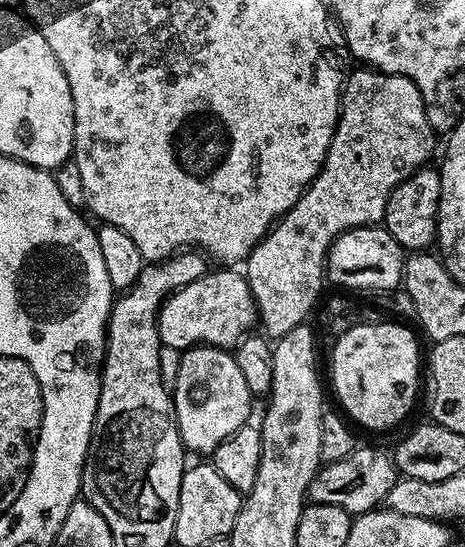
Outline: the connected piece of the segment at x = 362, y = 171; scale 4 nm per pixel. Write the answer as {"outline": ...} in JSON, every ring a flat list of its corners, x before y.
{"outline":[[368,66,357,69,357,72,347,73,340,98,340,121,336,124,334,138,320,172,310,182,302,198,298,198,292,209,276,221,246,261,248,285,254,294,259,323,262,328,264,324,263,331,272,338,285,336,294,330,294,326,309,319,308,315,326,285,326,265,332,243,351,228,379,225,392,191,419,168,425,167,436,148,438,136,432,131,418,86,414,86,410,78,398,74,377,72]]}

